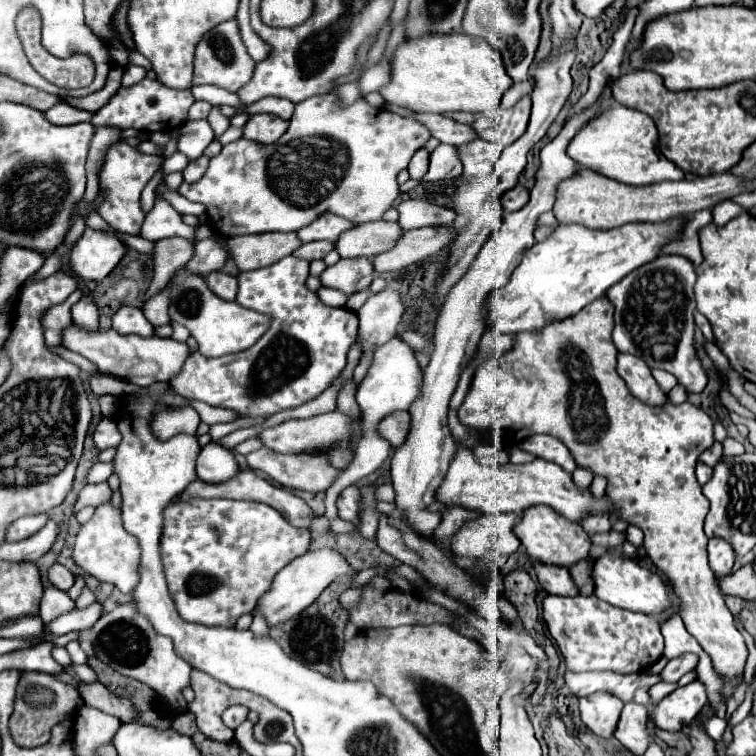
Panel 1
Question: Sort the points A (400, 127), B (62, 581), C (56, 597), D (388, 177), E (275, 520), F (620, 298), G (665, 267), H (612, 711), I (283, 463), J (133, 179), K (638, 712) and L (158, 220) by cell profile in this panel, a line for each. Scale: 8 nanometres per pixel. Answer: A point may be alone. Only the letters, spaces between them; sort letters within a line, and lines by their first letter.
A D
B
C
E
F G
H
I
J
K
L

